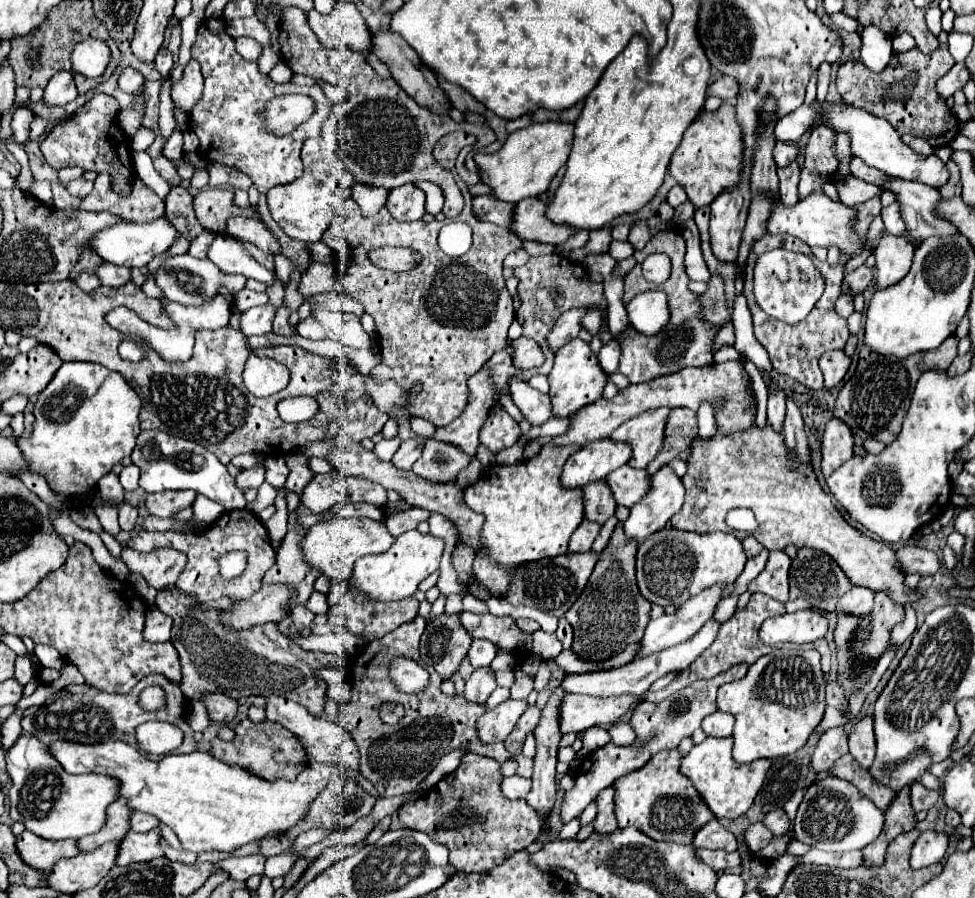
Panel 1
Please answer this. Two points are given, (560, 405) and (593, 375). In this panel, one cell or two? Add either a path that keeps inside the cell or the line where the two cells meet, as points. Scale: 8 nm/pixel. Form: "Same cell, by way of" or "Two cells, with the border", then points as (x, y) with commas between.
Same cell, by way of (572, 382)

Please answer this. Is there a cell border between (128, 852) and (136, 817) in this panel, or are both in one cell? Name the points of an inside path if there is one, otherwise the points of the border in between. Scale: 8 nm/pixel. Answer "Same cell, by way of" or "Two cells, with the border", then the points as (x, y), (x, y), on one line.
Two cells, with the border (130, 829), (133, 832), (143, 833), (148, 832), (153, 828), (159, 827)

